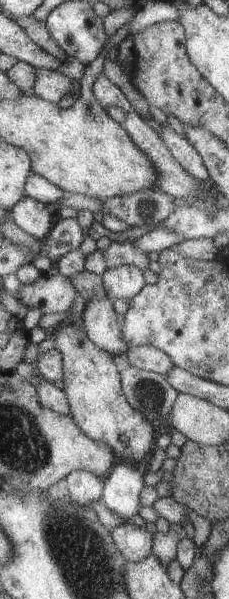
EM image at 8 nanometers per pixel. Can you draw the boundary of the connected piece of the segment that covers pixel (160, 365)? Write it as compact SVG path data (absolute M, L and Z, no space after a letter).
M153 345L130 348L126 363L143 370L161 373L166 377L176 367L168 353Z

